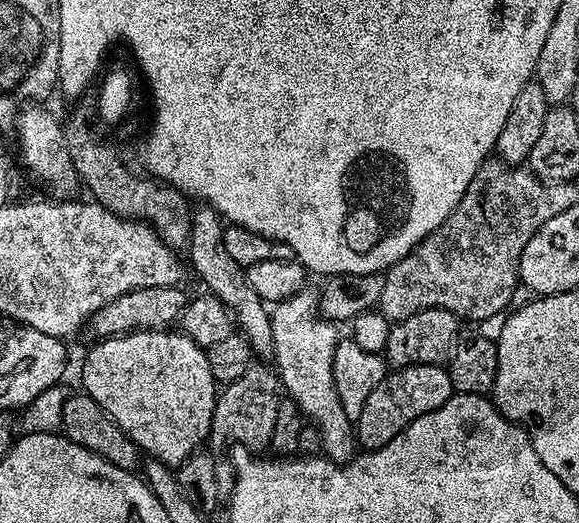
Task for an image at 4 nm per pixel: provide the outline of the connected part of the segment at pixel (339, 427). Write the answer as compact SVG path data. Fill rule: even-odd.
M302 289L272 308L269 316L273 338L272 358L277 359L275 370L288 398L294 399L301 414L319 429L324 458L333 463L348 463L359 444L354 420L347 417L347 409L343 409L343 401L339 401L339 389L335 389L333 362L339 342L338 328L328 319L319 317L318 292L309 290Z

